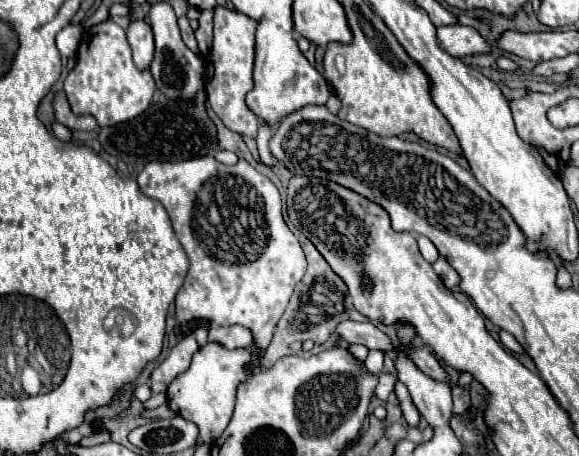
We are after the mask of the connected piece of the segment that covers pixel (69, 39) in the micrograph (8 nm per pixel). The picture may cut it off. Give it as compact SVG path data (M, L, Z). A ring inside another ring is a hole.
M66 25L58 35L56 35L56 45L58 45L58 51L64 55L64 57L72 57L78 49L78 43L80 43L80 37L82 37L82 31L84 27L82 25Z

